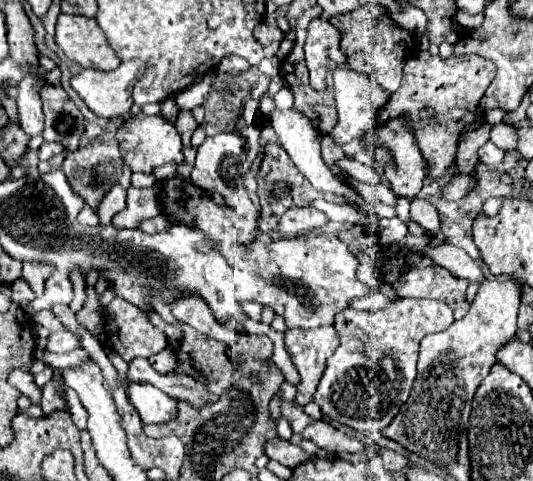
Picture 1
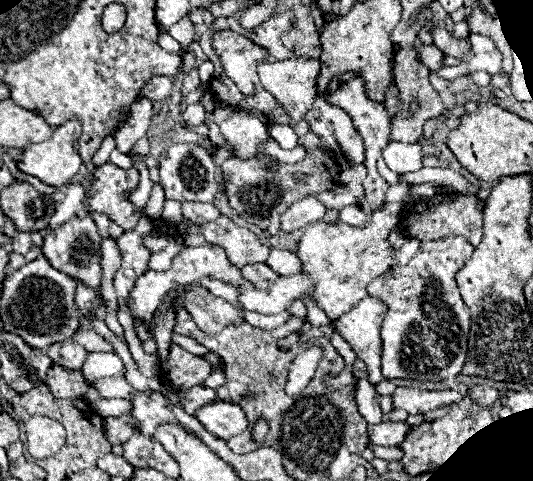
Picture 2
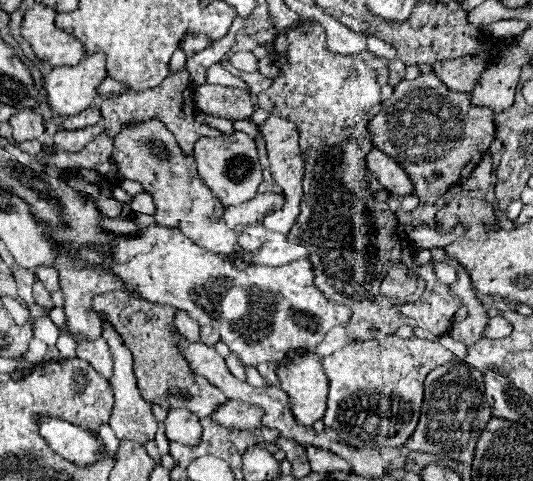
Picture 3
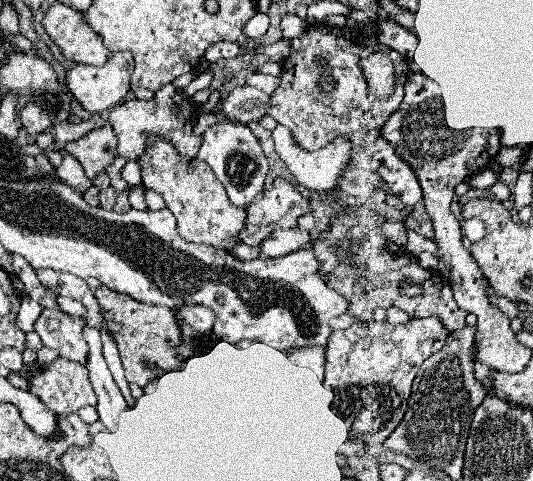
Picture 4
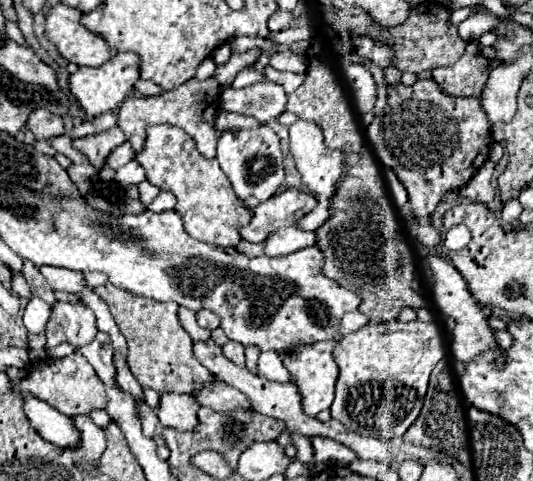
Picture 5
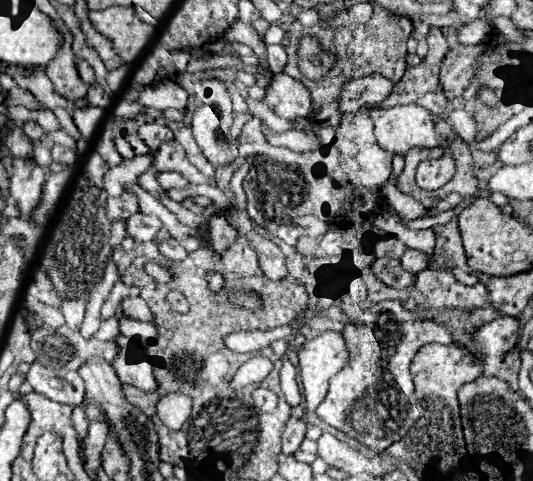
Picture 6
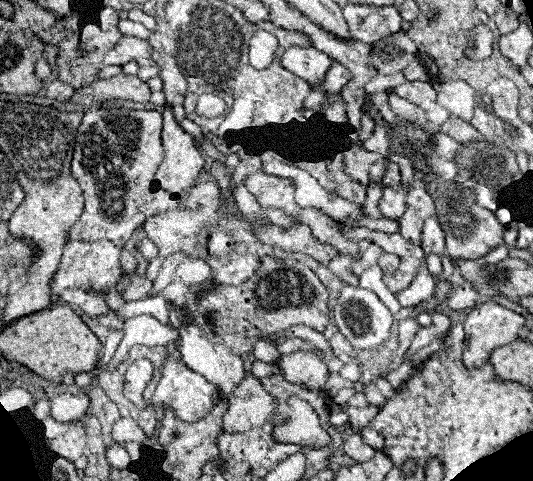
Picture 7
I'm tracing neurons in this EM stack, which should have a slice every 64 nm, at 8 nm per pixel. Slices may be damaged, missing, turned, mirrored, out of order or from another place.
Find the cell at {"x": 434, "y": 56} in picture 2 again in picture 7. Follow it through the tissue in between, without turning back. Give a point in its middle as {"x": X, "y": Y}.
{"x": 125, "y": 429}

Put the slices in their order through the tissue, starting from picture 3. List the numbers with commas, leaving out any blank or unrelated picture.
3, 5, 4, 1, 2, 7, 6

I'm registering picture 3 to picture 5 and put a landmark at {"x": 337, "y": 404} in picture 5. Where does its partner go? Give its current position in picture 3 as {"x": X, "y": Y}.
{"x": 332, "y": 415}

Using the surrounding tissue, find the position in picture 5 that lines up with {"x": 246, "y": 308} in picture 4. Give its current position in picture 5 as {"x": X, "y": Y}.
{"x": 258, "y": 305}

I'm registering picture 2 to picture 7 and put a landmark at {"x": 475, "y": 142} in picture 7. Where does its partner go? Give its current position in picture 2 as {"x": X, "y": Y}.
{"x": 47, "y": 334}

